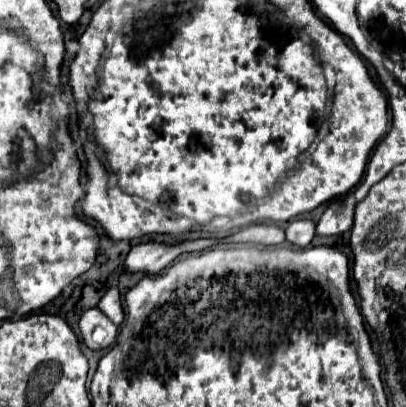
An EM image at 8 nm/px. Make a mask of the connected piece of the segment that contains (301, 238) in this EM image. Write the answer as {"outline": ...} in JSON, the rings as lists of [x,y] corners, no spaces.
{"outline":[[[307,219],[291,221],[289,227],[285,229],[285,239],[297,247],[307,247],[313,237],[315,237],[315,223]]]}

